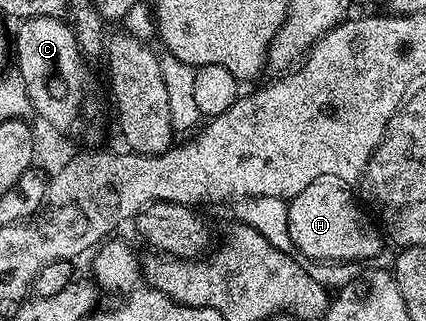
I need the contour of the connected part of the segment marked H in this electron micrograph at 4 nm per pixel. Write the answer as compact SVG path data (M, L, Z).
M335 173L315 178L288 203L290 243L313 262L352 263L375 260L384 251L384 235L360 203L355 204L350 185Z

